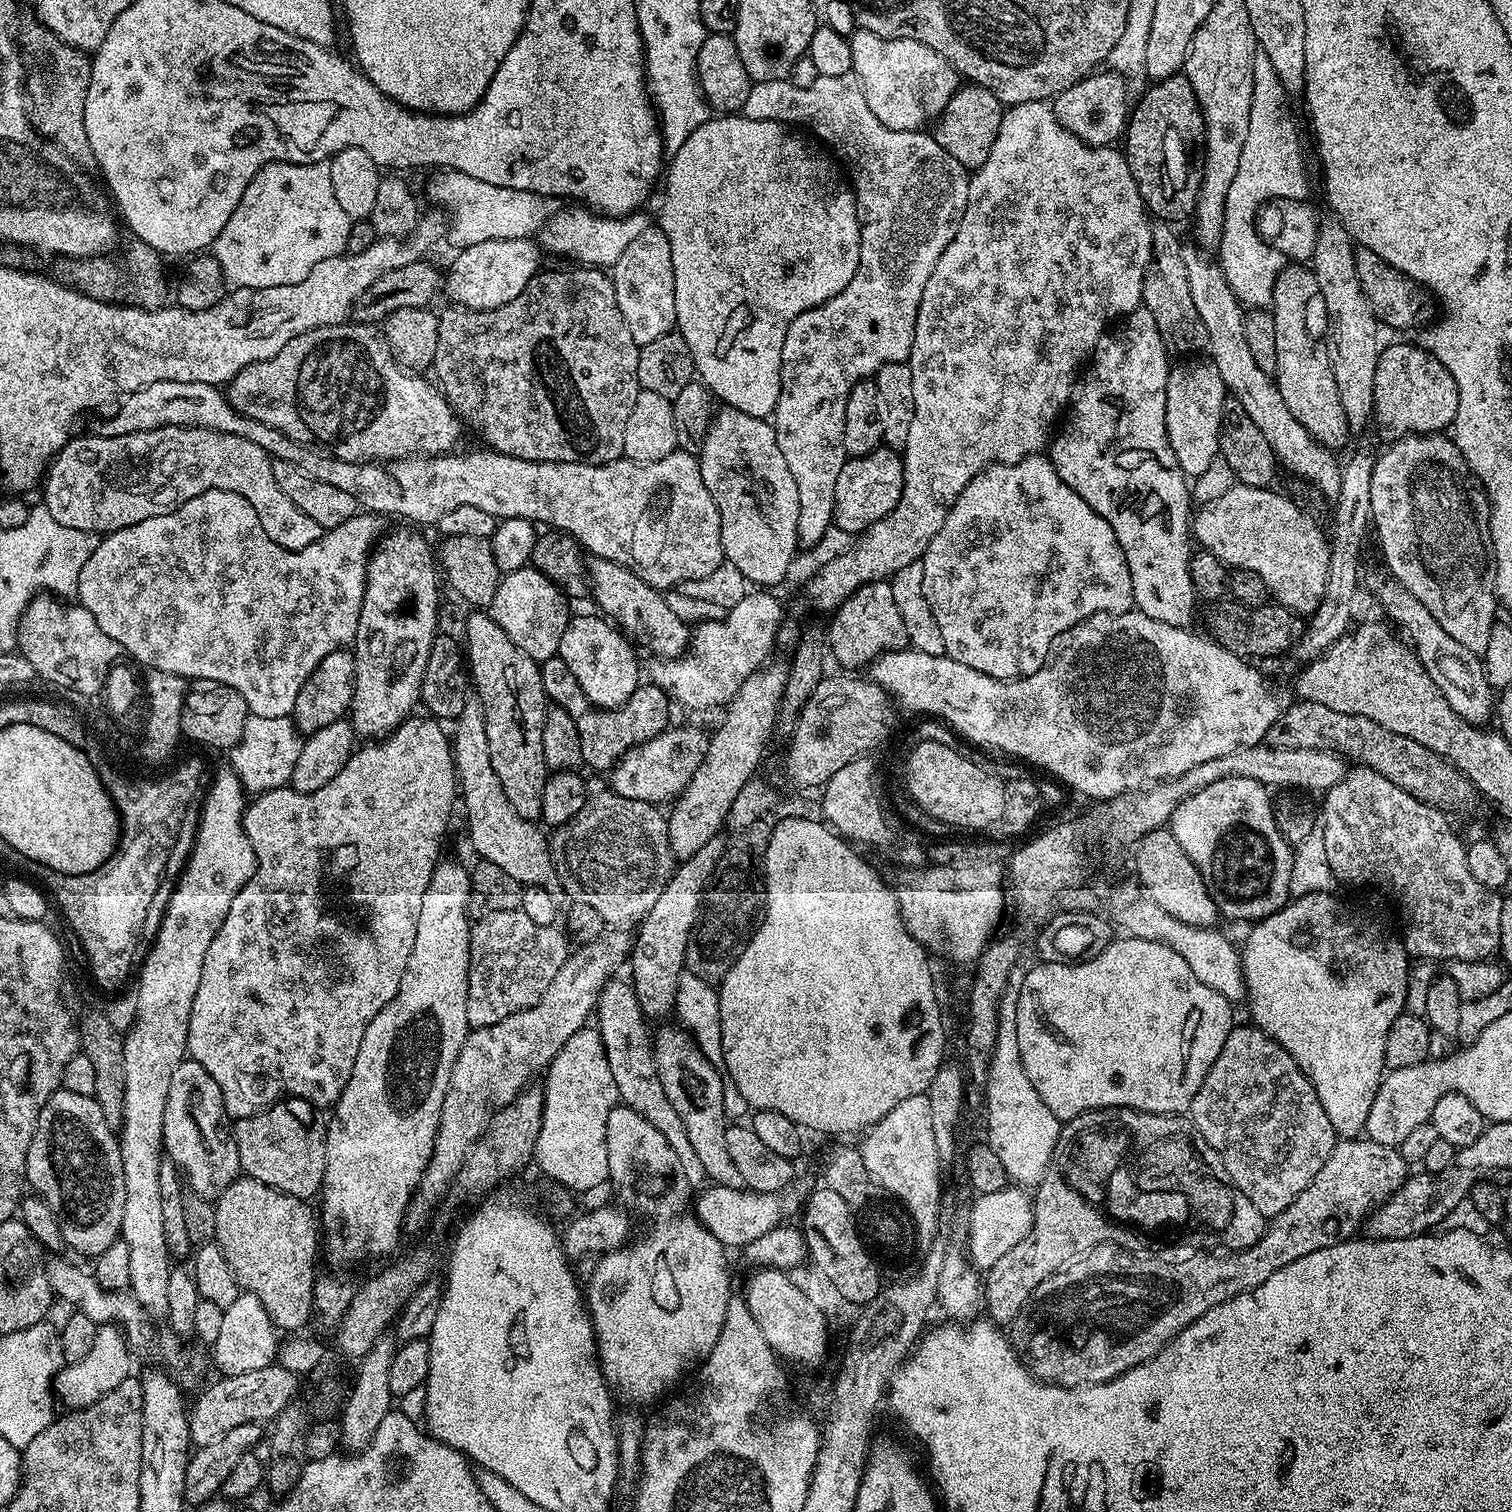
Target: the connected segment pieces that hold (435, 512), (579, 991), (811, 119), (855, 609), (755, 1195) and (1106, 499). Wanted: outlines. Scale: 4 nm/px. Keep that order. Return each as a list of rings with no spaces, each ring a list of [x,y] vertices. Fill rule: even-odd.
[[[150,382],[150,386],[142,386],[123,397],[115,408],[116,413],[109,420],[102,421],[94,428],[95,435],[121,436],[159,428],[205,428],[234,434],[254,442],[254,446],[262,446],[262,450],[266,450],[273,460],[284,460],[318,482],[330,482],[330,486],[338,486],[338,490],[350,494],[350,498],[354,498],[363,511],[375,512],[385,518],[401,516],[404,519],[401,521],[416,526],[439,525],[440,516],[458,506],[478,506],[478,510],[486,510],[486,514],[496,517],[497,521],[526,518],[537,525],[568,533],[595,557],[630,565],[638,578],[659,590],[675,589],[686,579],[706,579],[725,561],[720,511],[710,490],[706,490],[706,482],[702,482],[699,459],[690,452],[677,450],[666,454],[666,458],[658,458],[658,462],[645,464],[623,458],[611,460],[608,464],[523,460],[491,450],[468,452],[465,456],[418,455],[387,462],[346,462],[327,451],[299,444],[294,438],[282,434],[282,430],[266,426],[266,422],[243,416],[234,410],[227,395],[217,385],[206,382]]]
[[[605,930],[597,940],[579,945],[569,955],[546,994],[542,994],[534,1007],[510,1014],[510,1018],[502,1018],[502,1022],[494,1022],[494,1026],[469,1031],[458,1054],[458,1062],[454,1062],[446,1098],[442,1098],[442,1114],[432,1156],[422,1174],[422,1182],[408,1204],[408,1213],[404,1215],[405,1233],[420,1232],[431,1222],[432,1211],[439,1206],[443,1196],[445,1199],[449,1195],[466,1154],[472,1149],[472,1143],[486,1131],[492,1115],[517,1100],[531,1085],[528,1083],[536,1075],[539,1077],[558,1050],[566,1046],[570,1034],[589,1023],[605,982],[613,979],[623,964],[625,967],[633,939],[633,933],[628,930]]]
[[[855,74],[838,78],[820,76],[805,88],[794,86],[788,78],[753,83],[750,94],[746,94],[742,115],[751,120],[779,120],[789,126],[809,128],[804,130],[817,141],[825,140],[837,157],[848,159],[847,175],[856,194],[856,213],[860,219],[858,270],[842,294],[798,314],[798,318],[790,322],[790,330],[786,330],[786,342],[782,342],[780,393],[774,427],[786,466],[790,466],[790,474],[794,474],[794,482],[798,486],[798,538],[803,547],[812,548],[827,534],[828,528],[833,527],[834,485],[838,483],[838,474],[842,474],[846,459],[846,398],[859,380],[875,377],[882,366],[907,361],[914,342],[922,290],[926,290],[926,282],[930,282],[930,274],[934,274],[934,266],[938,266],[942,250],[950,246],[958,230],[958,222],[962,222],[968,201],[970,172],[962,166],[962,162],[958,162],[958,158],[946,154],[946,150],[938,146],[935,135],[928,133],[927,136],[924,130],[890,130],[890,126],[878,122]]]
[[[875,580],[850,594],[842,606],[831,613],[832,625],[826,628],[826,644],[830,656],[841,664],[841,669],[856,670],[871,665],[883,652],[898,652],[909,647],[906,626],[902,626],[902,614],[894,606],[894,590],[888,580]]]
[[[709,1185],[705,1187],[697,1196],[699,1196],[697,1202],[695,1199],[694,1208],[696,1204],[695,1215],[699,1220],[699,1223],[703,1224],[705,1228],[711,1230],[716,1238],[726,1248],[736,1250],[743,1249],[744,1246],[749,1245],[750,1242],[754,1242],[754,1239],[760,1238],[762,1234],[769,1233],[770,1230],[779,1227],[784,1220],[801,1211],[803,1203],[806,1199],[804,1190],[796,1188],[797,1186],[789,1186],[782,1191],[772,1192],[753,1192],[752,1189],[737,1189],[734,1187],[722,1187],[720,1185]]]
[[[1145,306],[1135,308],[1116,327],[1098,338],[1090,363],[1083,369],[1072,393],[1066,412],[1068,425],[1061,432],[1059,429],[1051,441],[1050,459],[1054,470],[1058,470],[1058,478],[1062,478],[1062,482],[1066,482],[1066,486],[1077,492],[1095,512],[1102,514],[1106,522],[1110,522],[1110,530],[1114,530],[1114,538],[1118,538],[1118,546],[1122,546],[1130,570],[1135,611],[1170,626],[1188,628],[1196,616],[1198,597],[1190,578],[1194,551],[1190,543],[1190,508],[1188,512],[1190,484],[1178,466],[1178,458],[1174,458],[1166,430],[1170,353],[1164,348],[1154,315]]]

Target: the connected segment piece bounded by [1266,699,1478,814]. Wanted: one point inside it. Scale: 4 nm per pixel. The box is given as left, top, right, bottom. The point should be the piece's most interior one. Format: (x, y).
(1306, 725)

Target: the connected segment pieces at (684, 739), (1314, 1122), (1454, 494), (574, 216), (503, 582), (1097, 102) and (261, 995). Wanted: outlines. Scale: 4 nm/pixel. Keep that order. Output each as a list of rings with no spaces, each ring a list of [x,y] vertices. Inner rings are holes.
[[[669,727],[637,748],[631,748],[623,758],[617,760],[616,767],[610,772],[611,791],[617,792],[622,798],[634,798],[657,806],[675,801],[704,761],[708,739],[696,728]]]
[[[1233,1027],[1226,1038],[1218,1058],[1214,1058],[1214,1066],[1210,1066],[1206,1078],[1202,1078],[1202,1086],[1198,1086],[1198,1094],[1194,1094],[1190,1119],[1198,1134],[1202,1134],[1218,1158],[1222,1158],[1232,1185],[1250,1198],[1258,1214],[1275,1218],[1314,1182],[1314,1174],[1326,1166],[1326,1158],[1330,1158],[1330,1150],[1334,1150],[1338,1137],[1330,1118],[1326,1118],[1326,1110],[1322,1110],[1322,1102],[1318,1102],[1314,1086],[1298,1062],[1260,1028],[1247,1027]]]
[[[1430,432],[1402,436],[1391,441],[1385,452],[1376,457],[1373,477],[1370,478],[1371,523],[1380,539],[1380,552],[1389,568],[1391,579],[1396,580],[1434,618],[1438,626],[1450,634],[1466,650],[1483,657],[1490,642],[1490,630],[1497,623],[1498,597],[1496,594],[1496,555],[1490,530],[1492,503],[1484,485],[1470,470],[1466,458],[1458,450],[1451,435]]]
[[[587,206],[568,207],[572,208],[561,207],[553,212],[552,217],[539,228],[538,244],[545,253],[557,252],[568,259],[565,261],[575,262],[580,266],[611,269],[618,258],[622,258],[626,246],[630,246],[630,242],[634,242],[634,238],[638,238],[642,230],[650,227],[647,211],[644,210],[637,210],[628,216],[601,216]]]
[[[529,566],[501,575],[498,590],[494,590],[490,615],[502,630],[506,630],[506,638],[510,638],[518,650],[526,650],[530,658],[539,662],[559,653],[562,634],[566,634],[570,619],[568,604],[569,597],[560,591],[559,586],[550,582],[546,574]]]
[[[1100,70],[1059,92],[1051,101],[1051,106],[1056,121],[1070,130],[1070,134],[1094,148],[1103,148],[1115,145],[1123,137],[1130,119],[1129,105],[1124,103],[1129,103],[1129,100],[1124,79],[1111,70]]]
[[[413,715],[411,718],[403,720],[387,736],[377,739],[375,742],[365,743],[368,744],[365,748],[363,746],[357,747],[349,756],[346,766],[342,766],[342,770],[338,770],[338,775],[331,782],[326,782],[326,786],[322,786],[322,790],[299,792],[291,786],[275,788],[269,792],[259,793],[253,799],[256,801],[253,804],[251,801],[245,807],[244,829],[254,846],[256,873],[246,882],[246,886],[242,886],[242,890],[238,890],[238,894],[234,898],[234,902],[230,904],[230,910],[226,914],[218,934],[214,934],[214,942],[210,942],[210,950],[206,950],[206,962],[202,962],[202,982],[198,982],[198,994],[194,994],[194,1006],[190,1006],[190,1022],[188,1023],[187,1055],[198,1061],[202,1066],[202,1070],[206,1070],[206,1074],[210,1074],[210,1078],[214,1078],[214,1082],[218,1082],[218,1090],[222,1090],[222,1098],[224,1099],[224,1111],[229,1117],[241,1120],[247,1116],[255,1116],[257,1112],[264,1111],[265,1108],[275,1104],[277,1100],[293,1096],[300,1096],[302,1099],[310,1101],[311,1104],[316,1105],[317,1109],[331,1109],[338,1102],[342,1090],[346,1090],[346,1082],[350,1082],[350,1074],[354,1070],[354,1058],[358,1058],[358,1046],[362,1046],[362,1034],[366,1034],[366,1026],[370,1026],[374,1014],[378,1014],[378,1010],[382,1010],[382,1006],[386,1006],[386,1002],[390,1002],[390,998],[394,998],[394,994],[398,994],[402,974],[406,974],[406,962],[410,962],[410,950],[414,950],[414,934],[418,934],[418,914],[422,911],[422,898],[426,895],[426,886],[430,886],[430,878],[434,874],[436,865],[442,859],[440,847],[444,844],[444,835],[447,834],[448,823],[452,820],[452,803],[455,800],[457,803],[458,800],[456,761],[449,733],[447,731],[444,733],[440,729],[443,728],[441,721],[429,718],[427,715],[424,716]]]

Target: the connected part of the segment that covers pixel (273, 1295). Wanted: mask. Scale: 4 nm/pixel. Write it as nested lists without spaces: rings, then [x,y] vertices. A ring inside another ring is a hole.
[[[241,1175],[235,1182],[221,1196],[215,1197],[216,1206],[216,1239],[215,1243],[222,1250],[222,1254],[226,1254],[226,1262],[230,1262],[230,1270],[234,1270],[237,1282],[240,1283],[243,1291],[254,1294],[258,1298],[258,1302],[262,1302],[262,1306],[266,1306],[266,1314],[270,1314],[272,1323],[276,1325],[277,1329],[284,1328],[288,1334],[296,1334],[308,1324],[308,1319],[313,1319],[314,1305],[316,1299],[314,1298],[314,1286],[316,1285],[316,1278],[318,1269],[316,1269],[316,1228],[318,1232],[318,1216],[315,1211],[308,1209],[309,1205],[305,1201],[299,1200],[296,1196],[291,1196],[285,1192],[274,1190],[270,1186],[266,1186],[257,1180],[251,1180],[248,1176]]]

